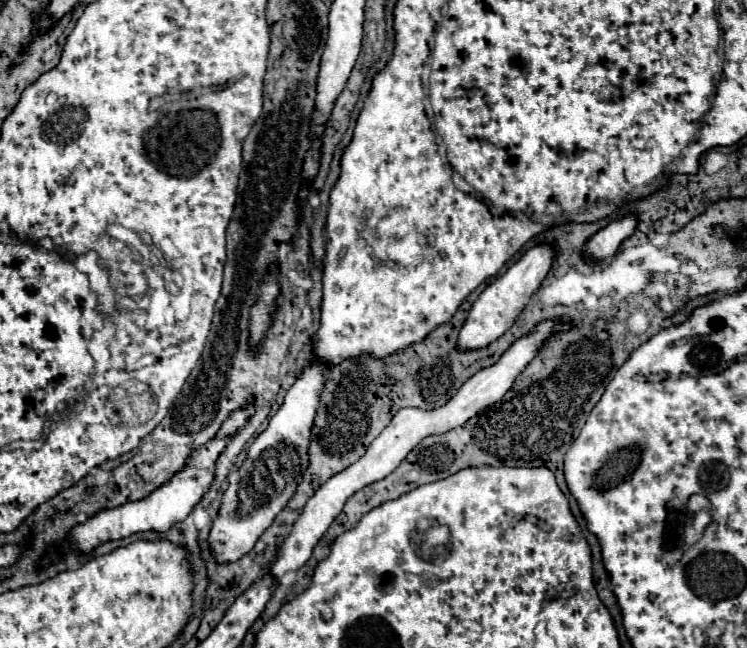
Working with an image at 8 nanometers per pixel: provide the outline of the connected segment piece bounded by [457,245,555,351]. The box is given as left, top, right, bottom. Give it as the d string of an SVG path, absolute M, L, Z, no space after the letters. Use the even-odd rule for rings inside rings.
M537 245L537 247L529 249L513 267L509 267L505 271L505 275L501 275L493 283L489 283L485 287L485 291L479 295L479 299L473 303L467 321L459 331L457 351L485 349L489 343L497 341L513 325L517 315L529 303L531 295L539 289L541 281L545 279L547 271L551 269L553 255L555 255L555 251L553 251L551 245Z

